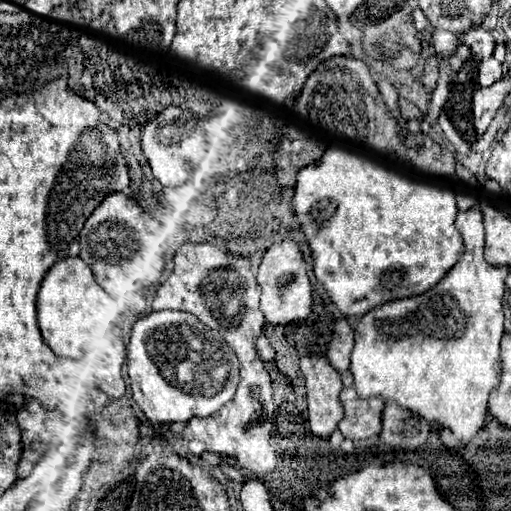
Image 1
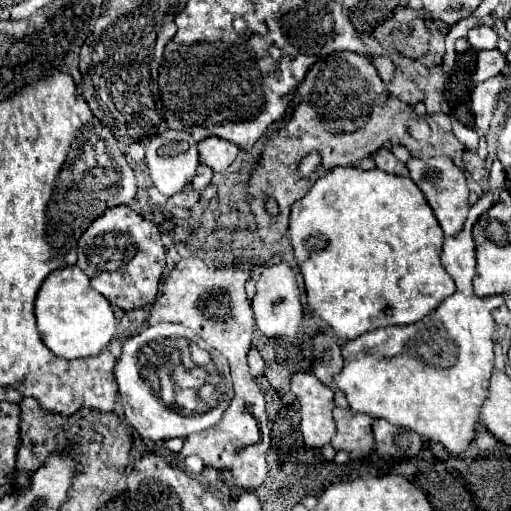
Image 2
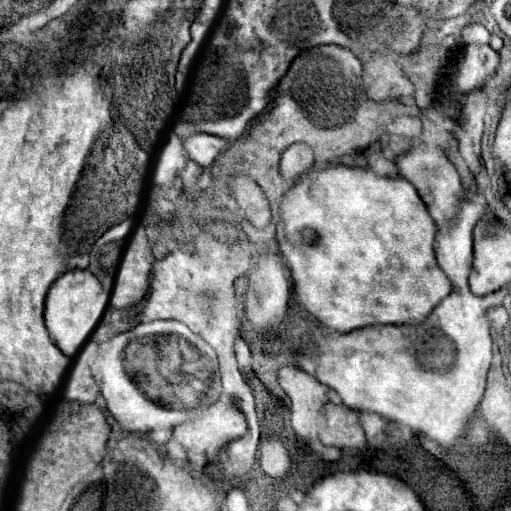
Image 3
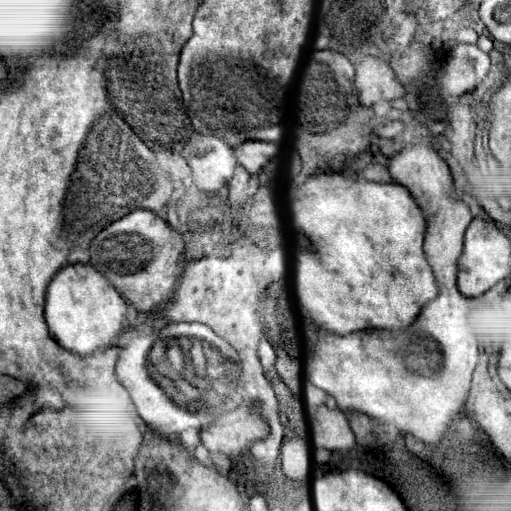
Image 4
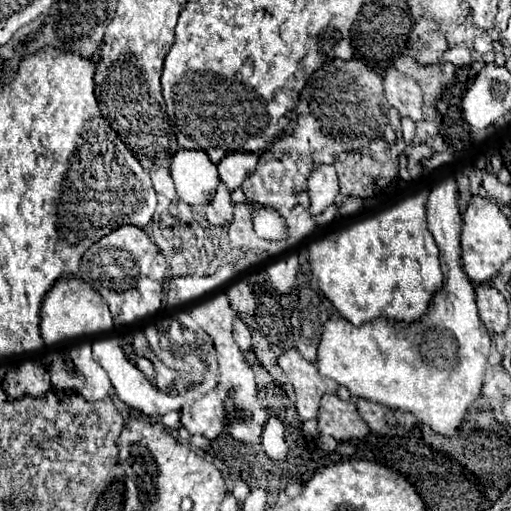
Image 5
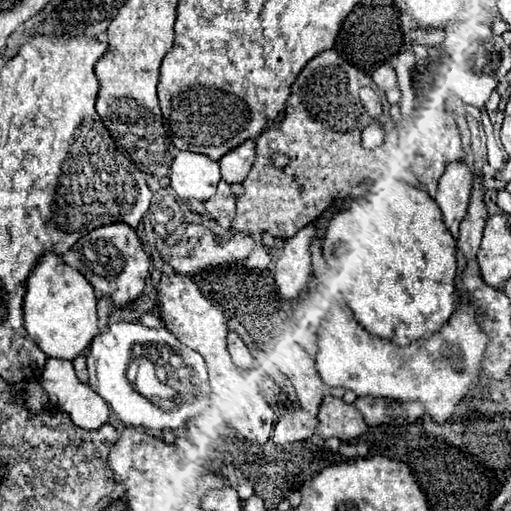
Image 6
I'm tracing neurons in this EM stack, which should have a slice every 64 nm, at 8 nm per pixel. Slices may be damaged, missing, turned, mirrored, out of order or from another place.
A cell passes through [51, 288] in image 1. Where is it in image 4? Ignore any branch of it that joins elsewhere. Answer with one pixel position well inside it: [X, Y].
[84, 312]

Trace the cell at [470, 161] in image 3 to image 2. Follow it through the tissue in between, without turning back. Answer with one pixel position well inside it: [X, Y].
[468, 137]

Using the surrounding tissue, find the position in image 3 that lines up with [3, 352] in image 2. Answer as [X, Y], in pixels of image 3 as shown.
[16, 357]

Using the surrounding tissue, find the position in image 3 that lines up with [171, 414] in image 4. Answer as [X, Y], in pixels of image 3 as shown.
[143, 408]

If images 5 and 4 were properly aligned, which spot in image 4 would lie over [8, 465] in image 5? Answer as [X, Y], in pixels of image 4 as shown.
[21, 474]

